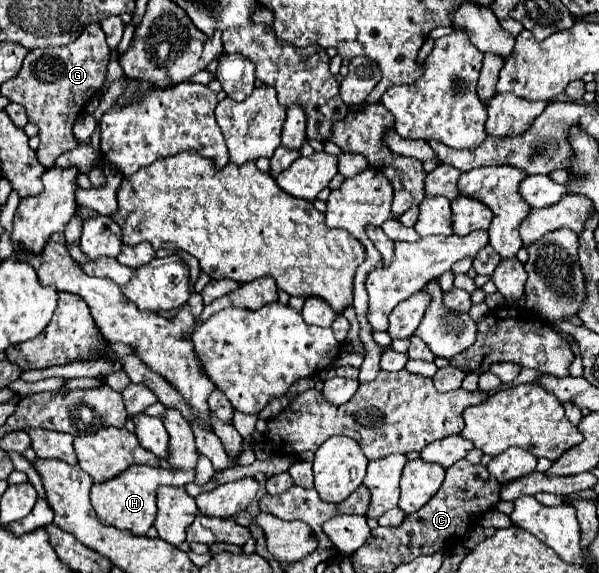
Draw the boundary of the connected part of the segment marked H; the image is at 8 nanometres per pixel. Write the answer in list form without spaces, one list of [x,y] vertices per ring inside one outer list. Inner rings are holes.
[[[135,464],[123,474],[115,476],[113,480],[95,484],[91,488],[91,504],[95,508],[95,514],[101,516],[103,524],[115,526],[117,530],[129,530],[133,536],[145,536],[157,516],[157,506],[155,506],[157,488],[163,484],[183,486],[191,482],[195,482],[195,470],[193,472],[181,472],[181,470],[171,472],[165,468],[151,468],[151,466]]]

